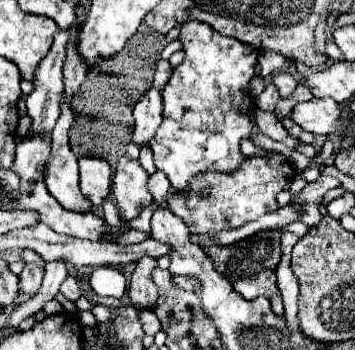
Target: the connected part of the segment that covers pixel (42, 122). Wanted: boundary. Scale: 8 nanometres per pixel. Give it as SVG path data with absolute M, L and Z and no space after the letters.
M65 29L55 35L51 51L39 63L33 91L27 95L27 113L33 119L29 135L49 135L59 119L59 101L63 93L63 61L67 55L67 43L75 29Z

